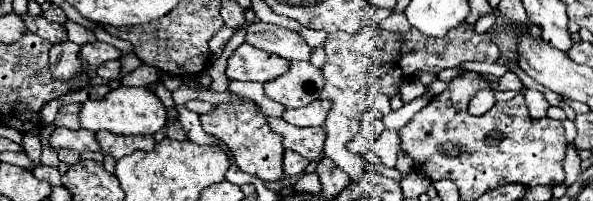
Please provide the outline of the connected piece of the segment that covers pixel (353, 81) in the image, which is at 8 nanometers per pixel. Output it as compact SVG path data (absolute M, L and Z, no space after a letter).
M468 23L464 27L456 27L456 31L448 31L444 39L428 39L416 29L410 29L408 33L390 33L380 27L364 27L356 35L332 33L324 43L324 51L324 89L320 91L318 99L332 101L332 109L328 111L328 119L324 123L324 129L328 131L324 155L346 171L352 181L364 173L366 161L360 155L350 153L346 143L358 133L360 115L368 109L368 97L376 93L394 97L402 81L414 77L416 71L430 71L436 75L446 67L460 67L466 61L496 63L500 57L500 51L490 35L476 33L474 25Z

